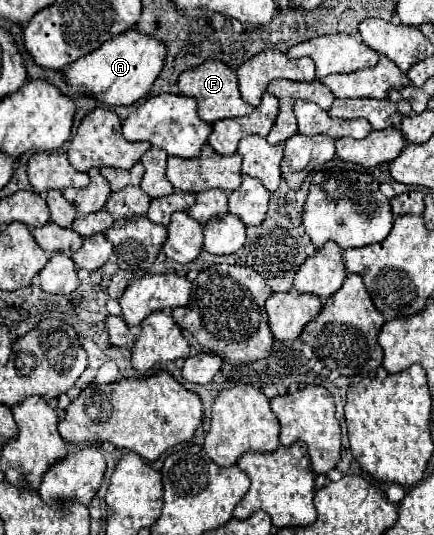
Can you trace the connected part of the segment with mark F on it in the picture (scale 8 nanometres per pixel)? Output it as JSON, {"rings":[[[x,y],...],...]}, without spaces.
{"rings":[[[208,59],[202,65],[180,73],[178,87],[180,87],[182,95],[190,95],[190,97],[196,99],[198,115],[206,123],[214,123],[218,119],[226,119],[226,117],[242,117],[242,115],[248,115],[248,113],[254,111],[254,107],[244,103],[242,97],[240,97],[238,83],[236,83],[236,73],[226,63],[216,61],[216,59]]]}

